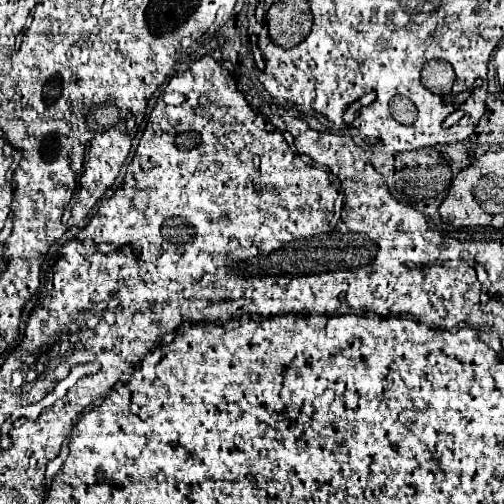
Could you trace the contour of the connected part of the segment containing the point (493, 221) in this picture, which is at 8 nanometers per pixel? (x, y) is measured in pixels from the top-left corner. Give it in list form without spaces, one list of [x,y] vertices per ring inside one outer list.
[[[469,189],[469,193],[461,193],[461,197],[453,197],[453,201],[449,201],[447,195],[439,205],[439,215],[443,223],[451,223],[455,227],[501,227],[501,217],[489,217],[489,213],[481,209],[481,201],[477,201],[477,193],[473,193],[473,189]]]

